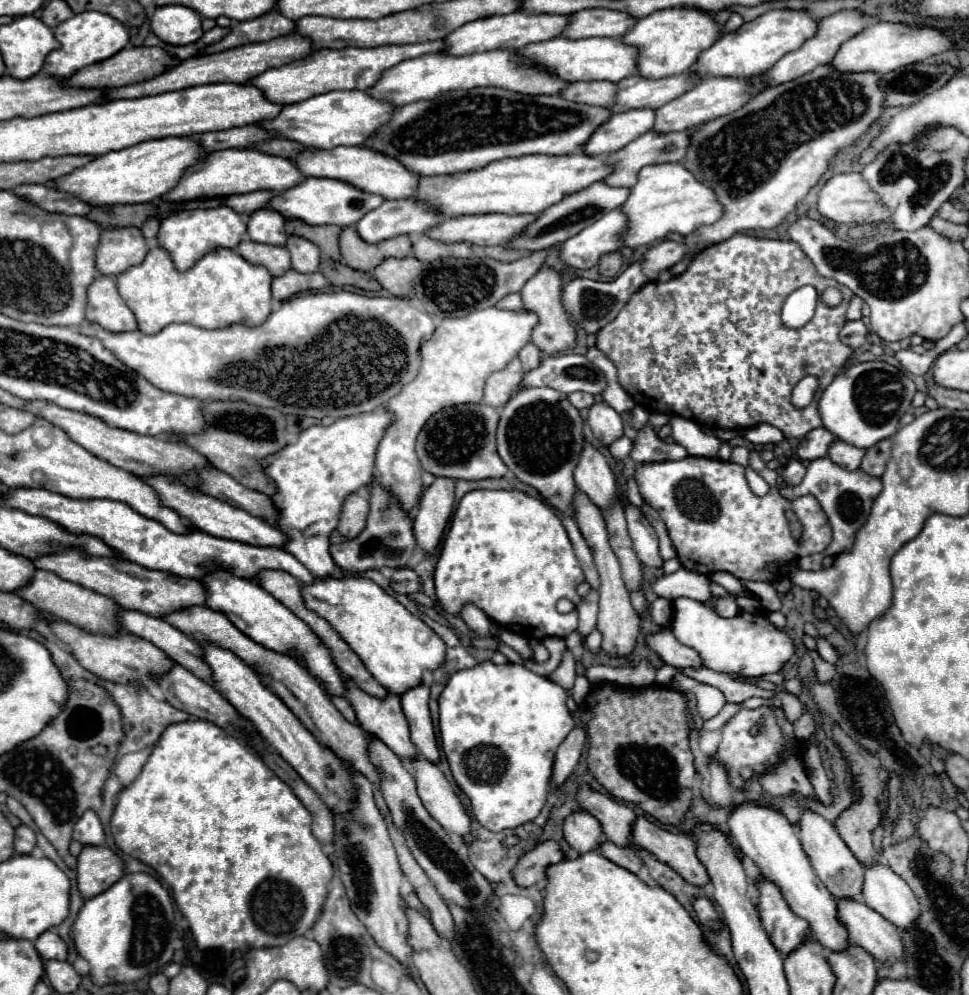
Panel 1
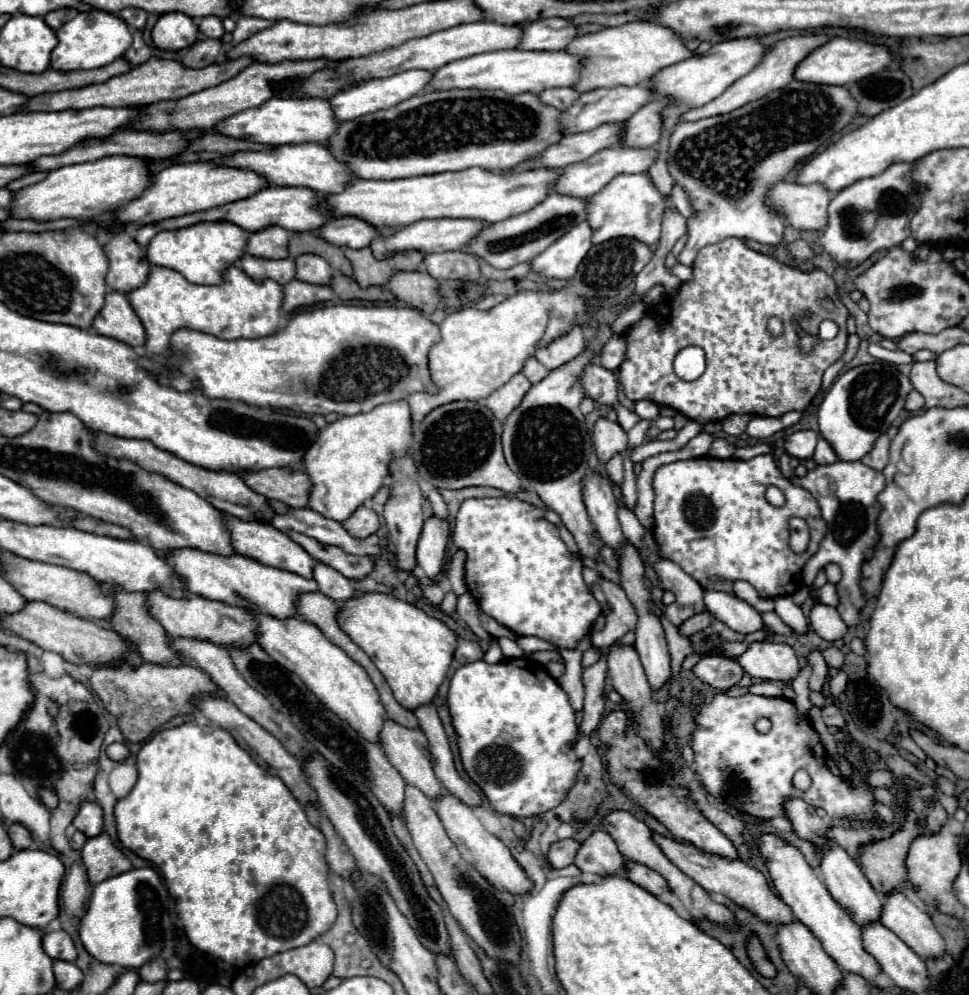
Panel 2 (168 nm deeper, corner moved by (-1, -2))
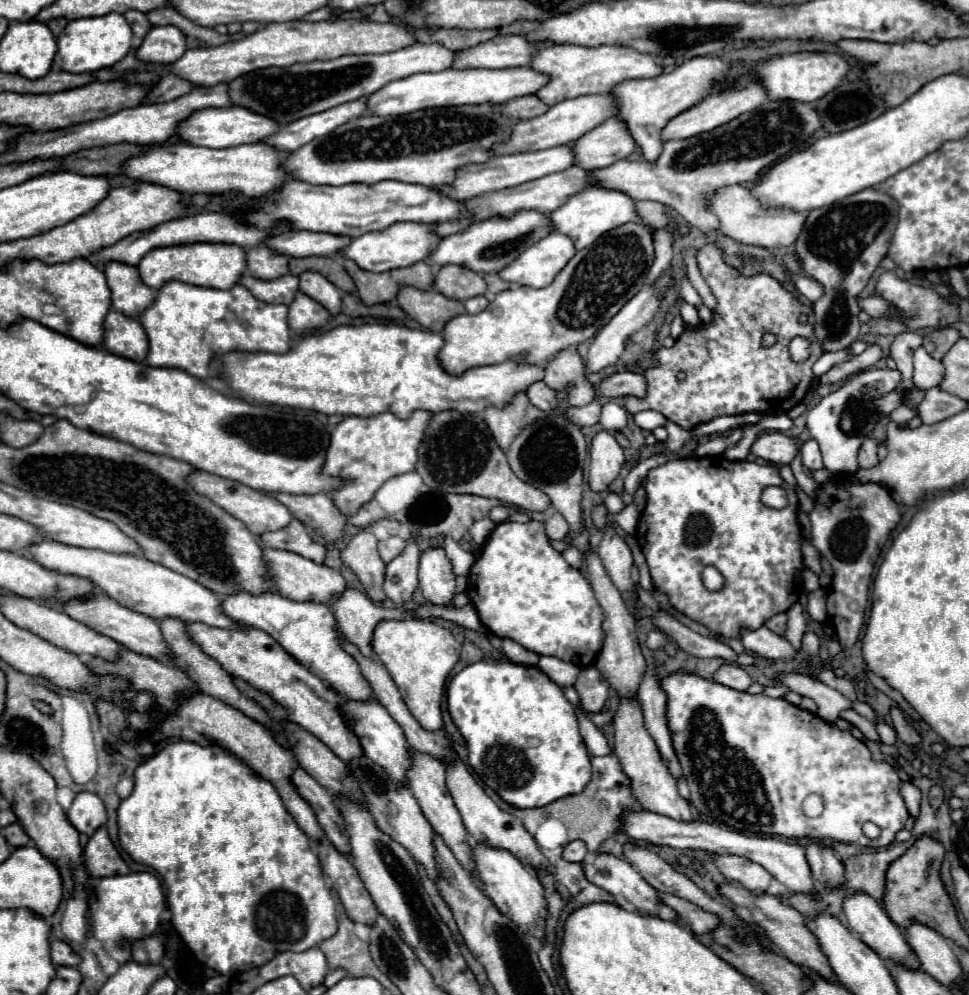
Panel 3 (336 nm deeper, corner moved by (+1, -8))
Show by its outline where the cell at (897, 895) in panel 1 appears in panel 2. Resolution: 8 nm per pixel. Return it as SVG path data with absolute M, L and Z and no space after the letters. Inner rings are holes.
M896 891L886 897L880 923L894 931L922 959L942 957L946 951L944 939L930 915L918 909L904 893Z

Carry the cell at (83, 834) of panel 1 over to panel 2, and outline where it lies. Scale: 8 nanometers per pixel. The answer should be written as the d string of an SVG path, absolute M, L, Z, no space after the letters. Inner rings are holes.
M82 801L74 817L74 827L86 837L96 837L102 831L102 807L96 801Z

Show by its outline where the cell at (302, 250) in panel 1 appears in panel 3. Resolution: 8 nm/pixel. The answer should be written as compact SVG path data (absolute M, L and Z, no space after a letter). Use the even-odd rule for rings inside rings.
M304 271L300 275L300 291L322 303L332 315L340 311L340 291L322 273Z

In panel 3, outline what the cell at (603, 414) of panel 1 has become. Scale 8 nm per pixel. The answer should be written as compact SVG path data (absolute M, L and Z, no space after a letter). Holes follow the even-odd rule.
M610 431L594 435L590 445L590 489L608 491L608 485L618 477L624 463L624 449Z

